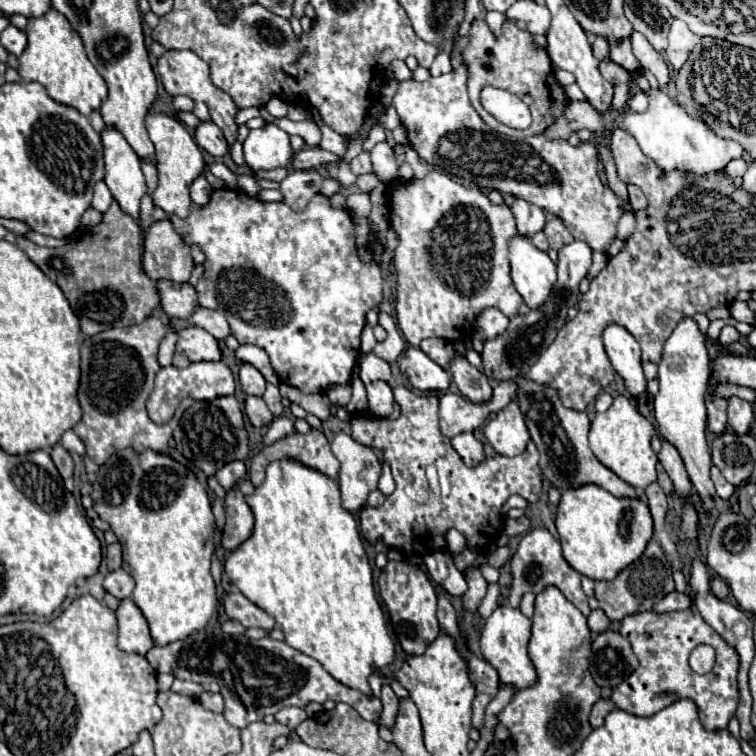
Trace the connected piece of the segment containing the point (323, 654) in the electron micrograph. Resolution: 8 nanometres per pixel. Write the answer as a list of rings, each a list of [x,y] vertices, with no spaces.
[[[283,457],[267,465],[265,481],[245,501],[255,515],[255,527],[251,537],[225,559],[227,577],[249,601],[277,621],[293,649],[317,659],[343,685],[371,695],[367,677],[373,673],[373,667],[393,663],[395,647],[387,633],[381,605],[375,599],[373,573],[357,521],[341,507],[337,481],[291,457]]]

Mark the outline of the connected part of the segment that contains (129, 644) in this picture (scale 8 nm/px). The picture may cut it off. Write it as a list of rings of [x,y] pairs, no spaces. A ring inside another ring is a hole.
[[[121,599],[117,607],[117,621],[119,621],[119,649],[127,653],[133,651],[145,655],[153,647],[147,621],[131,599]]]

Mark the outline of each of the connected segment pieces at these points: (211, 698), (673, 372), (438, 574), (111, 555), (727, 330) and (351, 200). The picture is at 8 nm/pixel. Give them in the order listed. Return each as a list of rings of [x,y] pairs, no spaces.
[[[205,691],[201,697],[199,697],[201,705],[213,713],[221,713],[223,711],[223,697],[219,693],[209,693]]]
[[[683,319],[677,329],[671,333],[663,347],[663,359],[659,363],[659,393],[653,401],[653,415],[659,423],[659,433],[663,439],[673,443],[681,453],[689,479],[703,501],[703,509],[713,507],[713,481],[709,477],[711,467],[711,451],[705,441],[705,425],[707,425],[707,407],[703,401],[705,385],[709,379],[709,355],[705,347],[705,335],[699,331],[693,319]]]
[[[445,549],[433,551],[433,553],[423,555],[423,559],[425,559],[425,565],[427,565],[429,575],[433,577],[433,581],[437,581],[449,595],[461,597],[467,591],[465,577],[455,567],[453,557],[451,557],[449,551],[445,551]]]
[[[113,543],[107,547],[107,567],[109,571],[115,571],[121,567],[121,545]]]
[[[725,325],[725,327],[721,329],[719,343],[721,343],[721,345],[731,345],[731,343],[735,343],[735,341],[739,341],[739,331],[737,331],[735,327],[731,327],[731,325]]]
[[[353,193],[353,195],[347,197],[347,207],[351,211],[355,211],[357,217],[367,219],[369,213],[371,213],[370,196],[367,193]]]

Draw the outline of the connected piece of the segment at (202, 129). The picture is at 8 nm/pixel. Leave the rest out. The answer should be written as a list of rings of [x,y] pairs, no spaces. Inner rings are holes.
[[[201,123],[195,129],[195,141],[201,149],[211,153],[213,157],[223,157],[229,153],[229,145],[223,137],[223,131],[215,123]]]

